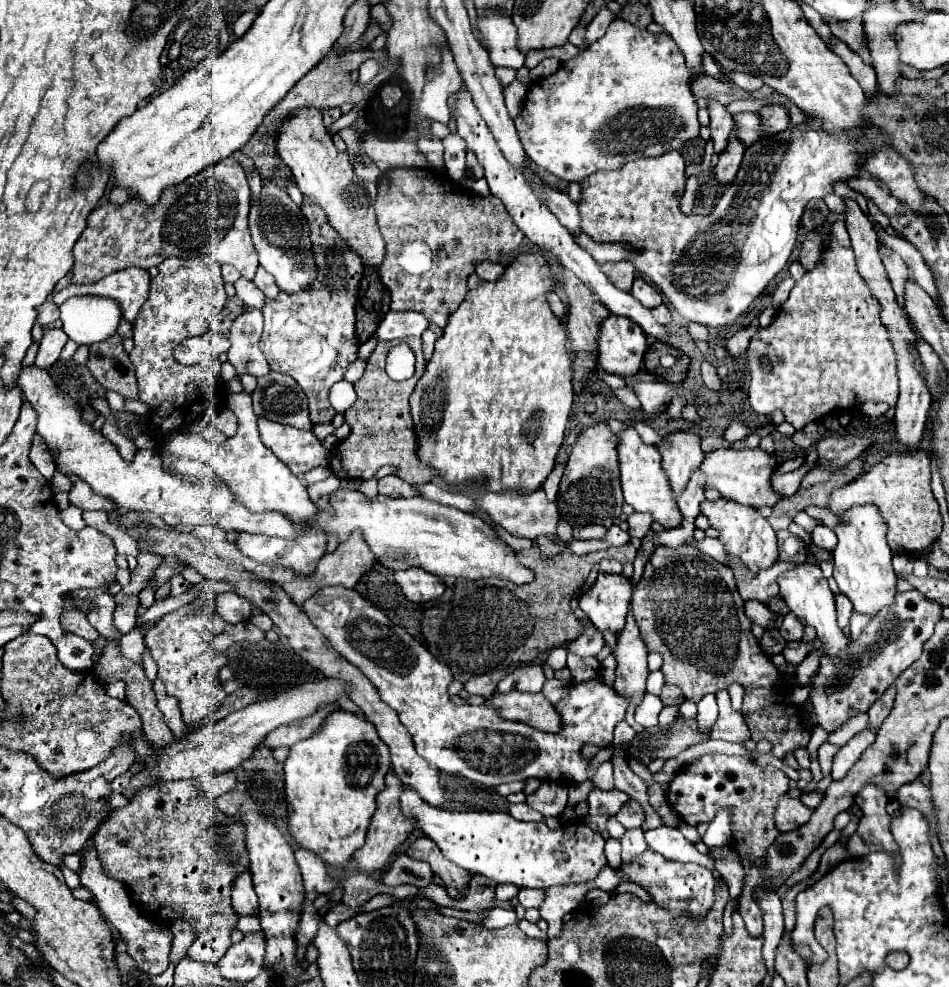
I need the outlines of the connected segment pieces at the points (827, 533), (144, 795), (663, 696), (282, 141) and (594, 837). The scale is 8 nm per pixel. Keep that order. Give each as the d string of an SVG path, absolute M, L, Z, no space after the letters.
M816 526L814 532L812 532L812 542L818 544L818 546L822 546L822 548L832 550L836 546L836 534L828 526Z
M178 780L178 782L162 782L162 784L154 784L152 788L144 788L140 792L140 796L136 796L128 806L118 808L118 810L112 810L108 818L102 823L98 832L94 834L94 846L100 854L100 860L106 868L106 874L116 878L116 880L122 880L124 884L128 884L128 890L130 890L130 900L132 904L140 910L142 916L146 916L148 920L154 920L154 922L162 922L162 924L172 924L176 920L182 920L182 922L188 922L192 926L192 932L196 934L192 946L188 948L188 958L192 960L200 960L200 962L206 962L206 964L218 964L218 960L226 954L228 948L230 948L230 934L236 930L236 924L238 924L238 914L234 912L232 908L232 900L230 900L230 894L232 894L232 884L234 880L242 874L242 872L248 872L250 870L250 860L246 856L246 838L244 838L244 832L242 832L242 820L238 820L236 816L230 816L230 820L226 818L226 814L222 814L214 802L202 792L196 788L196 780Z
M664 684L662 692L660 692L660 700L666 706L680 706L684 702L684 696L682 696L682 690L680 688L674 688L670 684Z
M302 108L302 112L294 112L294 116L278 128L278 156L290 166L302 194L320 204L330 220L330 226L336 228L350 248L360 254L362 262L366 266L380 266L386 248L374 216L376 182L366 182L354 174L348 154L334 146L332 136L326 132L316 108Z
M412 788L404 790L400 796L400 806L406 816L414 816L418 828L432 838L442 854L458 864L464 870L484 874L494 882L512 882L518 888L550 888L550 886L570 886L570 884L584 884L598 876L600 868L606 866L604 856L604 838L600 832L586 828L582 822L566 822L564 826L550 830L546 822L520 822L514 820L510 814L504 812L446 812L426 804Z

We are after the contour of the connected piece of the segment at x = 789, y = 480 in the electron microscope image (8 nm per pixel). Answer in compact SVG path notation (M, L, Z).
M820 460L802 464L798 470L788 472L788 474L776 474L776 476L772 478L772 486L774 486L774 490L780 492L782 496L792 496L792 494L798 490L798 486L800 486L804 474L806 474L808 470L812 470L812 468L816 468L818 464L820 464Z

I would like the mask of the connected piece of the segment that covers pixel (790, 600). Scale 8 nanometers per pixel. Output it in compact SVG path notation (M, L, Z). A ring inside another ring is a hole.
M798 564L792 570L778 576L780 596L790 608L790 612L800 618L804 624L810 624L816 628L818 638L824 642L824 652L830 656L836 656L840 650L846 648L848 638L836 624L836 608L834 608L834 594L828 588L828 580L822 576L822 570L818 564Z

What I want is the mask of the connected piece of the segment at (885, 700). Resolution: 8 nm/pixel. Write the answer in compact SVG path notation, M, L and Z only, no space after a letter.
M888 688L882 696L880 696L880 700L876 700L874 704L872 704L872 708L866 712L868 714L868 730L878 730L880 728L880 724L886 720L886 716L890 714L890 710L892 710L892 704L894 704L894 688Z

